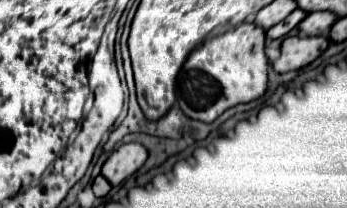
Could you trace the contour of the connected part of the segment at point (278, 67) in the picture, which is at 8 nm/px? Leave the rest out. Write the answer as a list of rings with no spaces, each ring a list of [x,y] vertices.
[[[287,36],[281,44],[281,56],[271,64],[275,72],[291,72],[311,64],[325,48],[329,40],[323,36],[307,38],[307,36]]]

